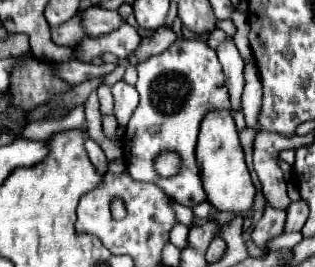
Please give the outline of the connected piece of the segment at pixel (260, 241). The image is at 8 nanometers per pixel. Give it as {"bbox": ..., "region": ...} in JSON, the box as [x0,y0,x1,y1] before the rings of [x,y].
{"bbox":[251,205,285,249],"region":[[[267,205],[263,211],[263,217],[255,223],[255,227],[251,231],[251,239],[257,247],[265,249],[267,241],[271,241],[273,237],[283,233],[283,227],[285,227],[285,211],[273,209]]]}

